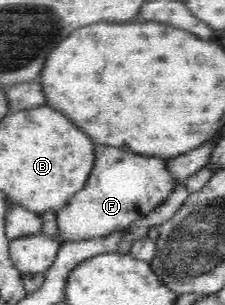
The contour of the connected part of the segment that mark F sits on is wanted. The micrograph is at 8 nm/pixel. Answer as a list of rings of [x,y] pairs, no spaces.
[[[98,145],[98,165],[95,164],[85,189],[55,211],[60,241],[82,242],[121,232],[128,224],[158,207],[158,203],[176,189],[164,163],[166,161],[134,157],[124,149]]]

